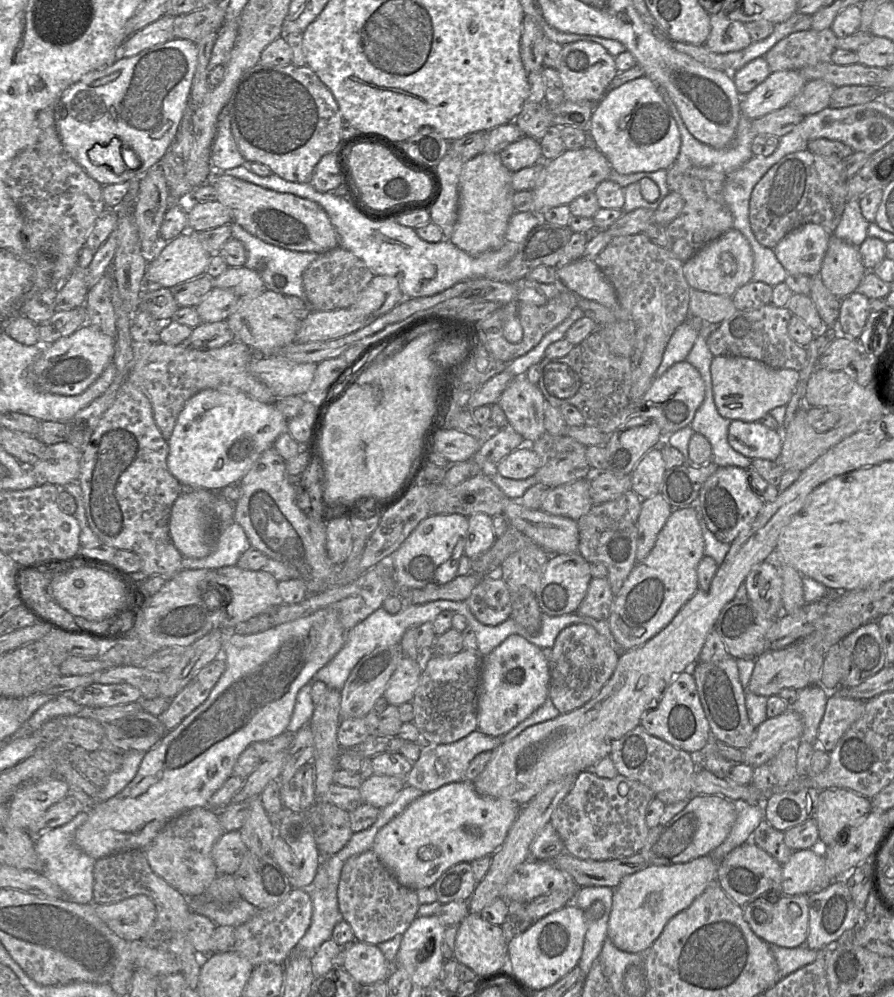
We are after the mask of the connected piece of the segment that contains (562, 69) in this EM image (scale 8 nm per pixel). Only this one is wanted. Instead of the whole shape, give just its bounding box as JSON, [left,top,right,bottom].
[557,40,617,102]

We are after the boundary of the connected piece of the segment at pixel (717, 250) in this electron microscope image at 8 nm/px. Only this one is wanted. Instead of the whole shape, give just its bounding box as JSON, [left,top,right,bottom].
[683,229,754,297]

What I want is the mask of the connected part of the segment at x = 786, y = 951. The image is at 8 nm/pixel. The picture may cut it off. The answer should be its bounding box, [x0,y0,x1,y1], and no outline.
[769,944,825,979]

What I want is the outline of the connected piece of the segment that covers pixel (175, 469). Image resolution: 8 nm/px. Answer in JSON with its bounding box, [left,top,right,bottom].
[167,389,287,491]

